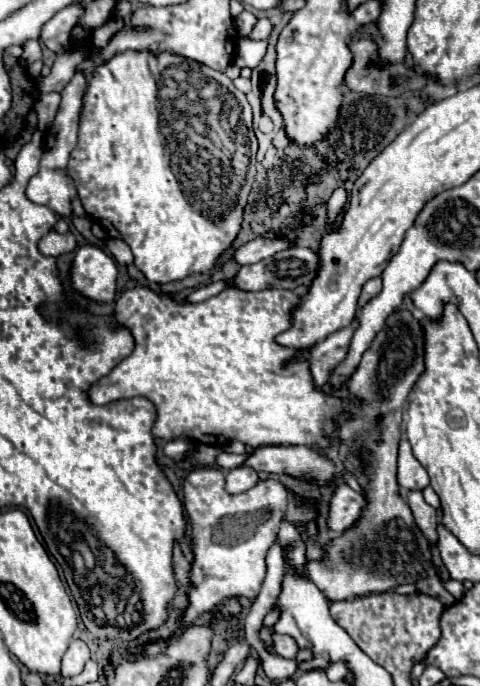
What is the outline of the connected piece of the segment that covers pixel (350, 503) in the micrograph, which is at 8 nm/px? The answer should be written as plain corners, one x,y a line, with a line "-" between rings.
344,482
336,484
330,498
326,526
338,534
344,532
344,528
350,528
356,522
356,516
360,516
362,506
364,506
364,498
358,492
354,492

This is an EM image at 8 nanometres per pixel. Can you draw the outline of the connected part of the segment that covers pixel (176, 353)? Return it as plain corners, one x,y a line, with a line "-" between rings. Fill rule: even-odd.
140,286
140,288
132,288
132,290
124,290
122,292
122,310
116,308
114,312
114,324
120,326
120,328
126,328
130,330
132,338
134,338
134,350
130,356
126,356
122,362
118,362
110,374
106,374
104,378
100,378
98,382
94,382
90,388
88,388
88,398
92,404
96,406
104,406
108,402
114,402
114,400
122,400
122,398
134,398
134,396
146,396
148,400
154,402
156,406
156,422
152,426
152,436
154,438
160,438
160,440
176,440
176,438
188,438
192,442
200,442
200,444
212,444
212,446
218,446
218,448
224,448
226,444
234,442
234,440
240,440
242,444
250,446
250,448
258,448
258,446
270,446
270,444
276,444
276,446
290,446
290,444
306,444
306,446
314,446
314,444
320,444
320,446
330,446
332,442
336,442
336,436
332,434
332,428
334,428
334,416
338,416
342,412
342,406
340,406
340,400
336,400
334,396
328,396
324,394
322,390
314,390
314,384
312,384
312,378
310,378
310,370
308,370
308,364
306,364
306,358
298,358
294,350
290,348
284,348
284,346
278,346
276,344
276,336
284,330
290,328
290,312
292,308
298,304
298,296
292,294
290,290
262,290
262,292
244,292
244,290
238,290
238,288
226,288
222,290
220,294
204,300
204,302
198,302
198,304
192,304
192,302
182,302
182,300
176,300
172,296
166,296
166,294
156,294
152,292
150,288
146,286
-
284,362
290,362
288,366
282,366

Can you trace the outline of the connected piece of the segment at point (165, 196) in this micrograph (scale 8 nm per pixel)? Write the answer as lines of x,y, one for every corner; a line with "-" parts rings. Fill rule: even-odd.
78,42
76,48
80,52
84,52
84,60
78,64
78,72
86,74
86,92
82,96
82,112
80,112
80,128
78,128
78,144
70,154
70,162
68,162
68,174
72,176
74,184
78,186
78,196
82,200
82,206
86,210
86,214
96,220
100,226
104,224
104,230
108,232
108,236
116,236
122,238
132,254
134,254
134,264
138,266
138,270
144,272
144,276
150,282
174,282
174,280
182,280
188,274
198,274
198,272
208,272
214,264
216,258
232,244
232,240
236,238
238,230
240,230
240,216
248,198
248,192
252,188
254,182
254,174
256,174
256,150
258,150
258,140
252,132
252,110
250,104
246,100
246,94
238,92
232,84
232,80
218,72
212,70
196,60
186,60
184,56
172,54
172,52
160,52
156,56
154,62
154,52
152,50
124,50
120,54
114,54
110,60
106,62
98,62
98,58
94,58
96,54
90,56
90,42
-
234,110
234,128
222,128
222,146
212,146
212,130
214,130
214,120
220,122
226,120
228,116
232,116

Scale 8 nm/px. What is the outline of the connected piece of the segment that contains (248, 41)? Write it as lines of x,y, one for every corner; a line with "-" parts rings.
240,38
236,48
236,64
240,68
256,68
260,60
266,54
266,40
252,40
252,38

